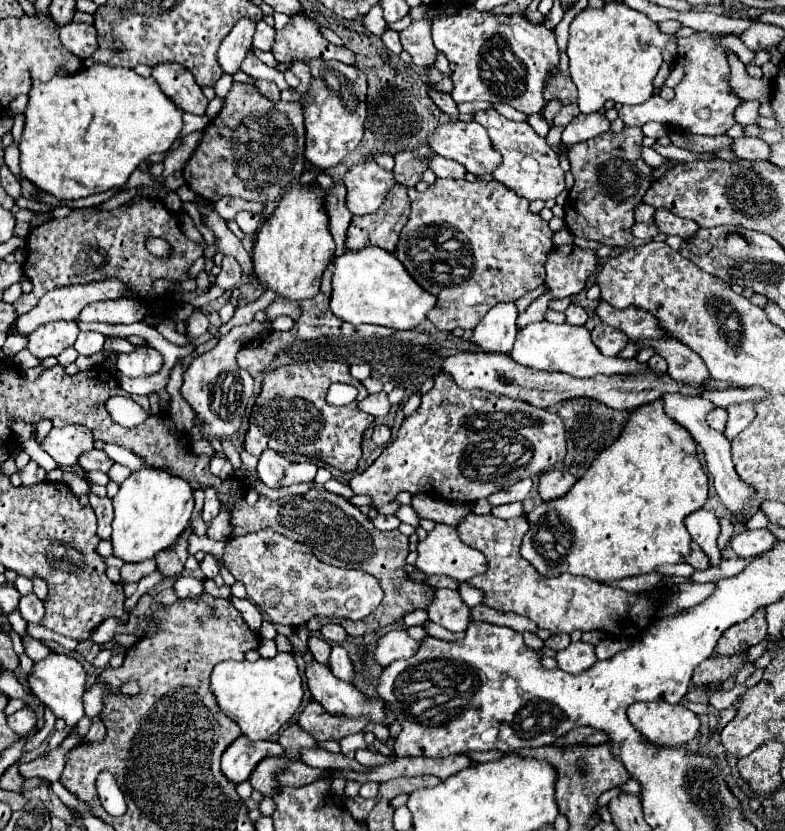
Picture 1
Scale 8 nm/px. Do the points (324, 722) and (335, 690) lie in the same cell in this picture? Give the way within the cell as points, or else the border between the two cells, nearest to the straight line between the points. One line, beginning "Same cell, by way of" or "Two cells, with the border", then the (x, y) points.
Two cells, with the border (314, 700), (317, 701), (317, 703), (320, 703), (329, 713), (343, 714), (347, 717), (352, 718), (367, 716), (370, 722)

